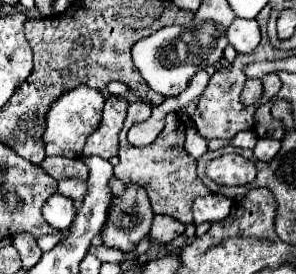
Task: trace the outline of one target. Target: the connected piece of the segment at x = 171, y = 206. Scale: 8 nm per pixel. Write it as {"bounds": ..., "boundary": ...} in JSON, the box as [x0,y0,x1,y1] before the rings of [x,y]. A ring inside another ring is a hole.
{"bounds":[115,101,211,223],"boundary":[[[135,101],[129,105],[129,113],[127,113],[123,129],[119,134],[119,165],[115,167],[115,177],[121,179],[125,185],[127,183],[135,183],[135,185],[143,185],[153,213],[159,215],[171,215],[175,219],[181,219],[183,223],[191,223],[193,221],[193,213],[191,213],[191,205],[197,197],[205,197],[207,193],[211,193],[211,189],[207,189],[207,185],[197,177],[197,161],[193,157],[187,157],[183,153],[183,141],[185,141],[185,125],[179,121],[177,113],[169,113],[167,115],[167,125],[165,129],[159,133],[159,137],[145,147],[133,147],[127,141],[127,131],[131,125],[145,121],[151,115],[151,105],[147,105],[145,101]]]}

